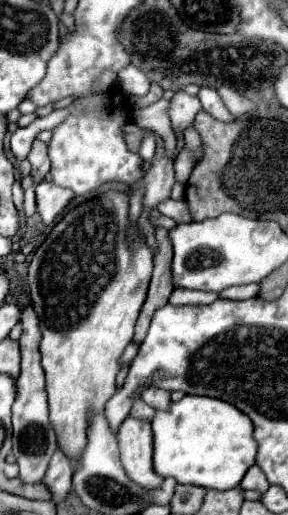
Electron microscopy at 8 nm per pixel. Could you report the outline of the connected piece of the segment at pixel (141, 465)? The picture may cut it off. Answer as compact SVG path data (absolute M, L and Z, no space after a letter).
M126 417L118 429L120 459L126 475L144 491L158 489L162 477L152 469L152 427L148 421Z

